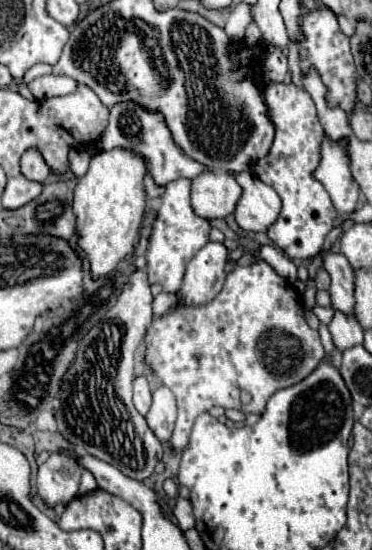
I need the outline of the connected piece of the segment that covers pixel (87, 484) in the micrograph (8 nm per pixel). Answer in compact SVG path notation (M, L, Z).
M88 469L82 473L82 481L80 481L80 493L92 493L96 491L98 485L96 485L96 479L92 477L92 473L88 473Z

